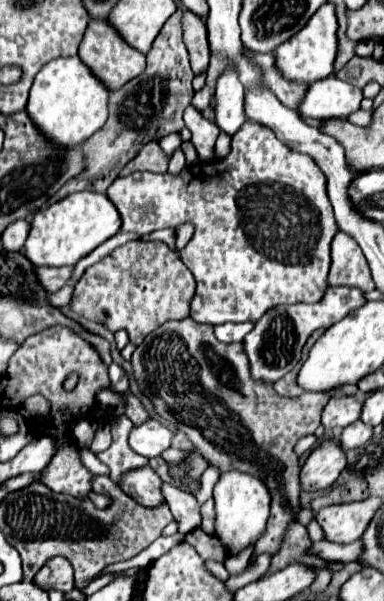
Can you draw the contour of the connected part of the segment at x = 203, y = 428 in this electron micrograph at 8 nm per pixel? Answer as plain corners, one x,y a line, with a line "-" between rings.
192,318
180,322
166,322
164,326
148,334
148,338
144,338
144,342
136,346
130,362
140,390
152,400
156,414
176,424
178,430
186,432
190,442
200,454
204,454
206,460
216,464
220,472
228,472
234,468
240,472
256,474
264,480
272,494
272,510
262,538
256,540
254,554
276,554
288,522
292,522
294,512
300,510
300,466
294,446
302,436
312,434
320,426
320,414
330,396
308,394
300,398
284,398
276,394
270,382
260,382
252,378
248,356
244,354
242,344
218,342
214,336
214,326
196,324

